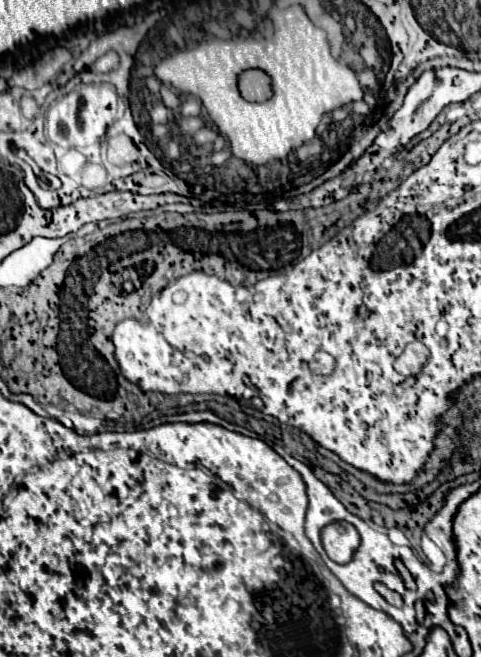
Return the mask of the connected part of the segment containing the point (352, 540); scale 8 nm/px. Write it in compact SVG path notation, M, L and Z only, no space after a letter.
M332 522L322 528L322 546L334 562L348 562L358 544L360 536L348 522Z

